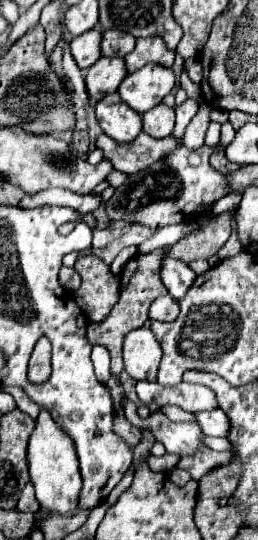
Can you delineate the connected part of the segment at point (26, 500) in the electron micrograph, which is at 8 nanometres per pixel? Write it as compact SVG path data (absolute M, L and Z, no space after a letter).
M28 482L26 486L24 486L24 490L22 490L22 494L20 494L20 500L18 500L18 508L20 508L20 512L24 510L28 510L28 512L36 512L40 506L38 506L38 502L34 500L34 486Z

